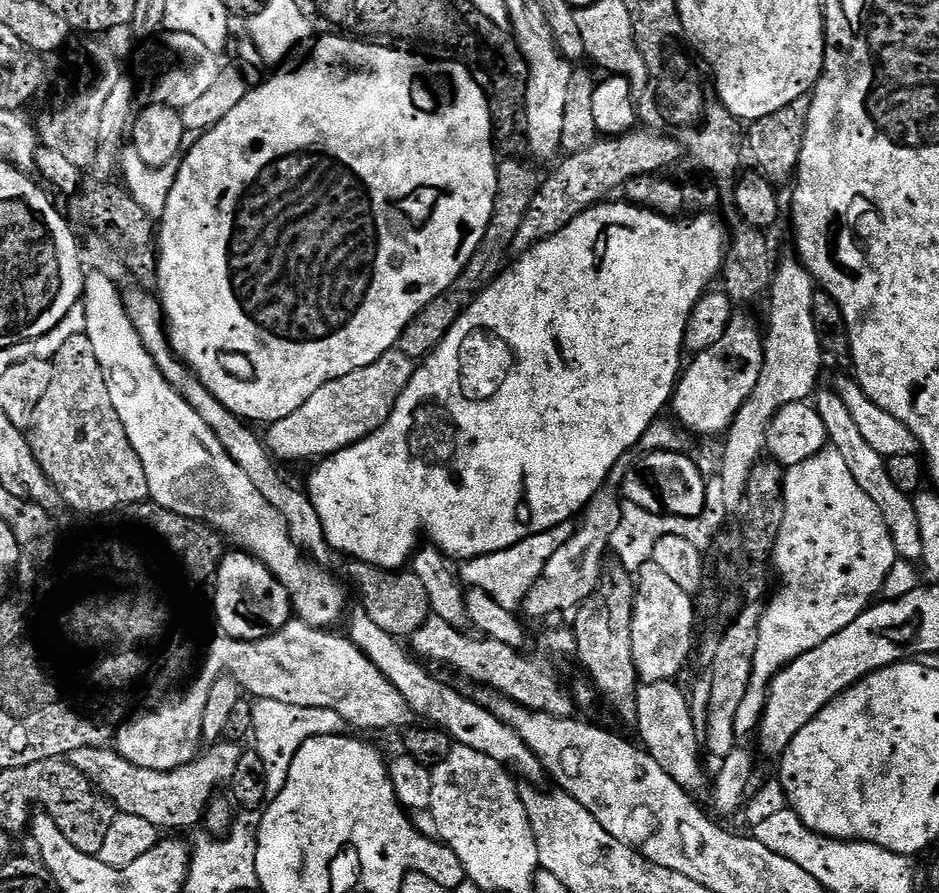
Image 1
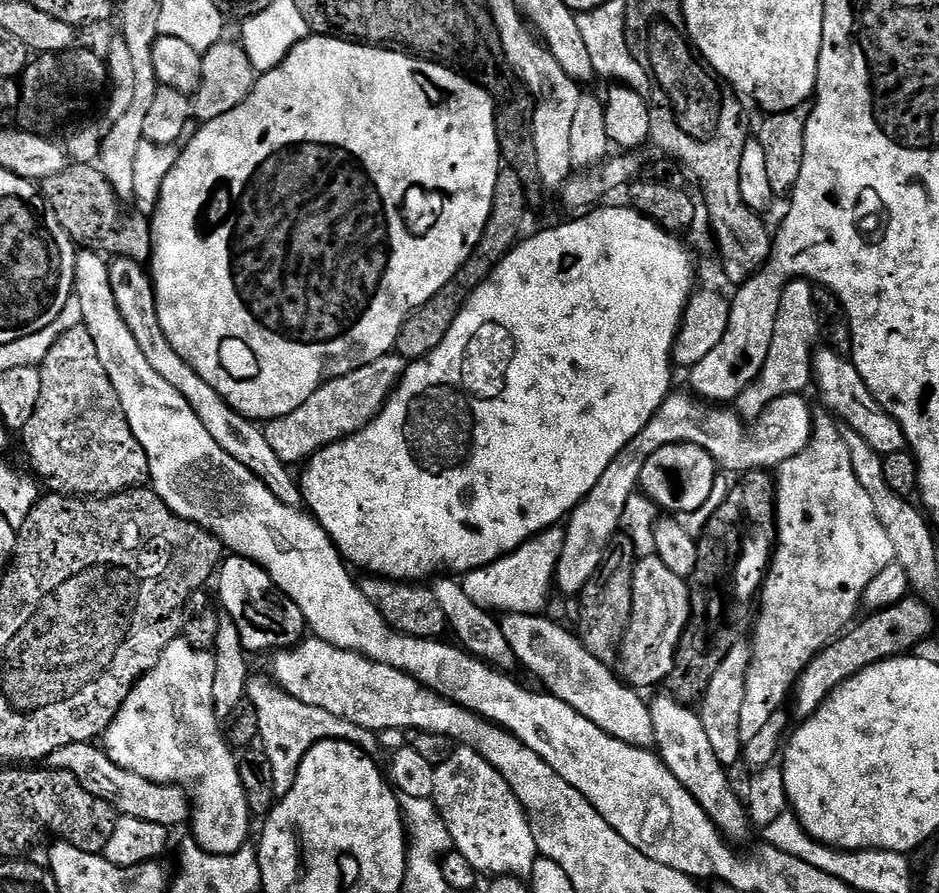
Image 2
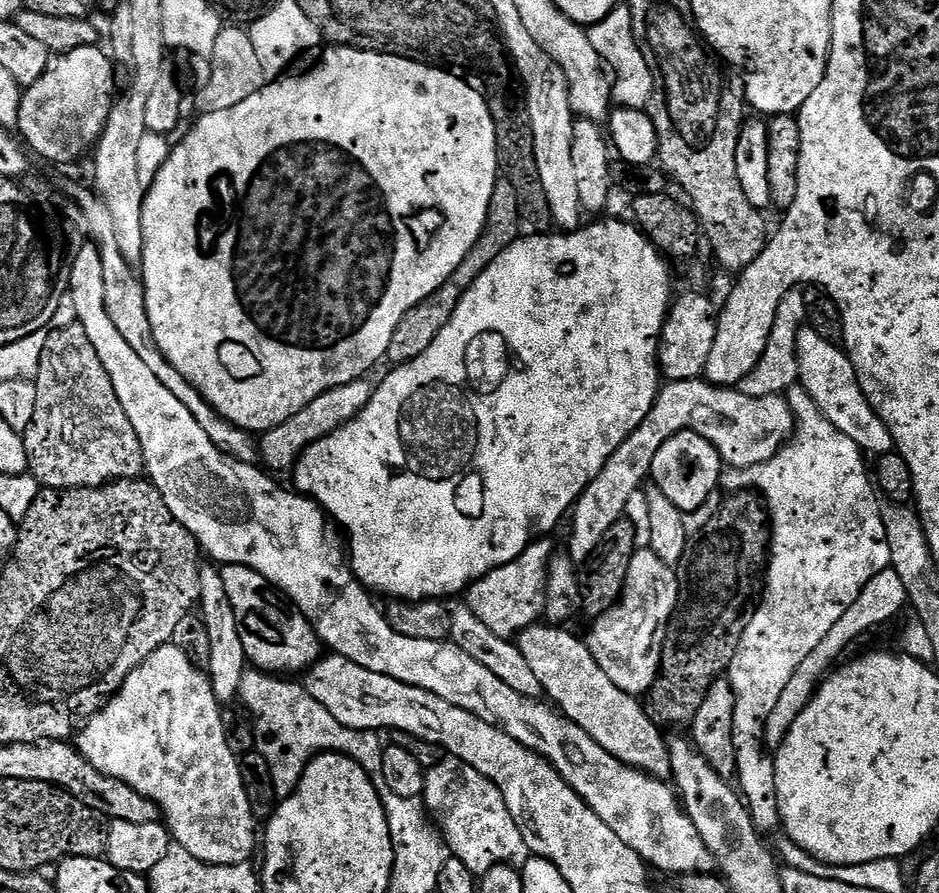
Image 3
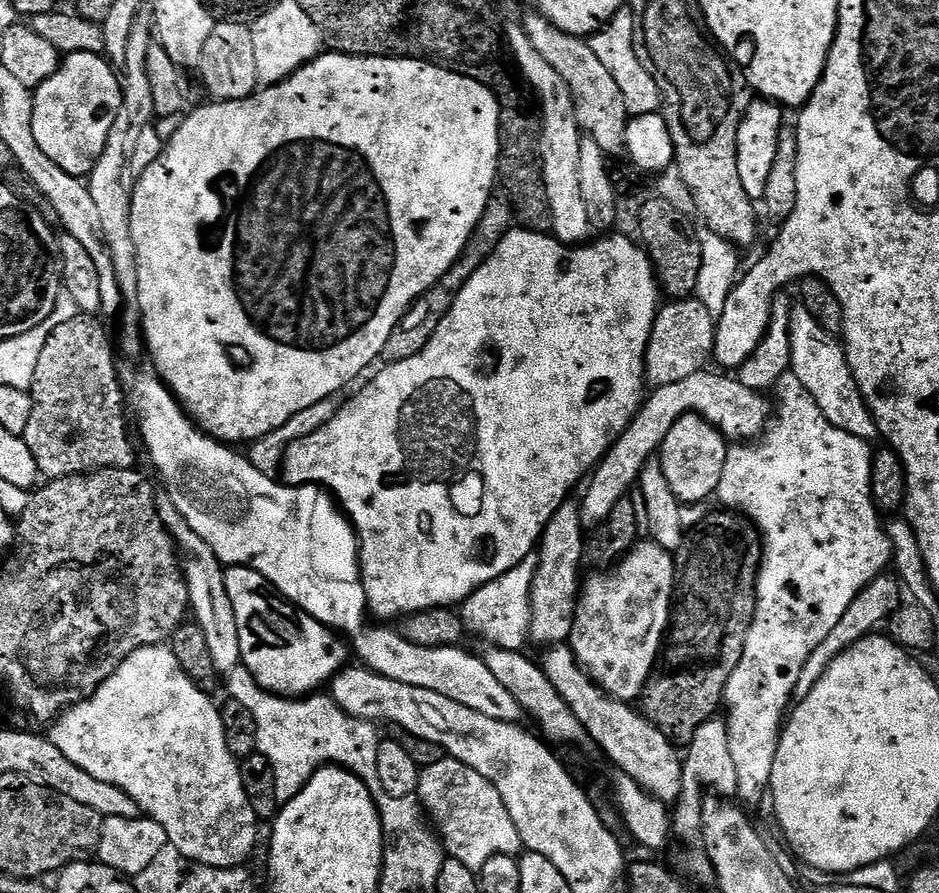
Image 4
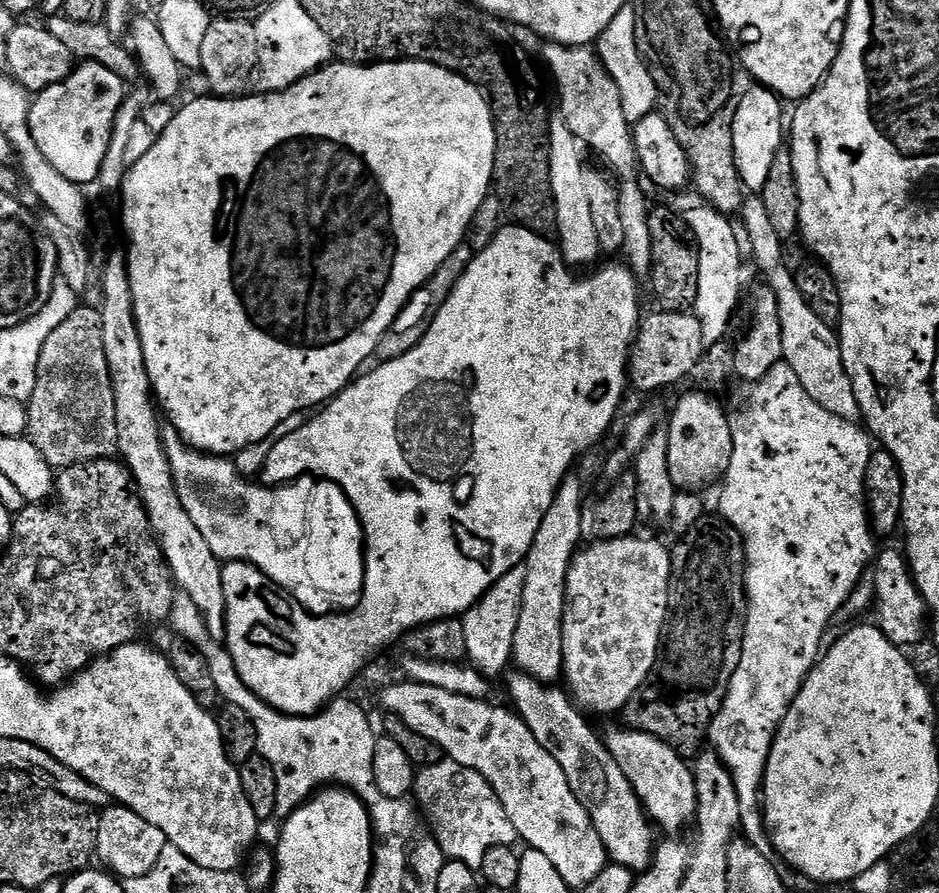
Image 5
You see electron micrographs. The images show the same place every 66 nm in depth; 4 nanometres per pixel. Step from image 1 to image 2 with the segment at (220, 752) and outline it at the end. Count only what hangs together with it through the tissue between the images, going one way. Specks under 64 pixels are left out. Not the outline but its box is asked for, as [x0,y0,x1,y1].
[46,743,190,830]

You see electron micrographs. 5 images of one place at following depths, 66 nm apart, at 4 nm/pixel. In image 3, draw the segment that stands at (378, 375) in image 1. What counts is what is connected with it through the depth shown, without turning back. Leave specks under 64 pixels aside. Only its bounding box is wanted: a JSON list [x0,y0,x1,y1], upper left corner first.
[258,378,374,474]

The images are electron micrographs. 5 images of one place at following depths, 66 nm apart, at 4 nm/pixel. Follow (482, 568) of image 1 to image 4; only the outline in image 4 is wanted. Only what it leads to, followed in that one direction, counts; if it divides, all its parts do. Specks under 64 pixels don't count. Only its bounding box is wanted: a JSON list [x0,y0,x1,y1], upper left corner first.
[462,555,538,652]

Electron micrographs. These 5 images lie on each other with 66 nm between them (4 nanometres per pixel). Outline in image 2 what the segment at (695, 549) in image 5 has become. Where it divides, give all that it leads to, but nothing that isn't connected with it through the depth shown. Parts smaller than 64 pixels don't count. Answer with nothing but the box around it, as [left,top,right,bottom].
[666,470,776,702]

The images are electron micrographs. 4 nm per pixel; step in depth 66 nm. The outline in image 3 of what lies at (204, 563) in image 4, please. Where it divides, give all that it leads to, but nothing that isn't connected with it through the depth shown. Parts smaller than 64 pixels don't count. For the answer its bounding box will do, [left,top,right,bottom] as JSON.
[198,567,248,706]

